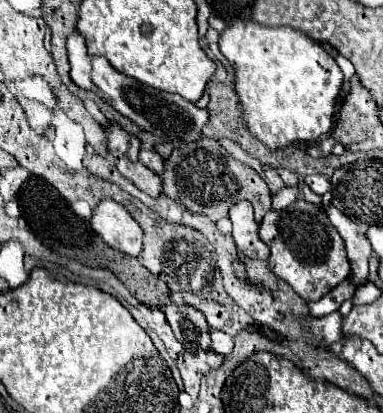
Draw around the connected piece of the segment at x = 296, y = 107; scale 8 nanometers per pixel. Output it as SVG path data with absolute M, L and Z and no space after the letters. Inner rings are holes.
M236 19L220 35L220 51L236 71L236 93L244 107L244 121L264 145L276 149L292 141L312 141L332 129L336 99L342 91L342 71L332 55L314 39L292 27L266 27L256 21Z

